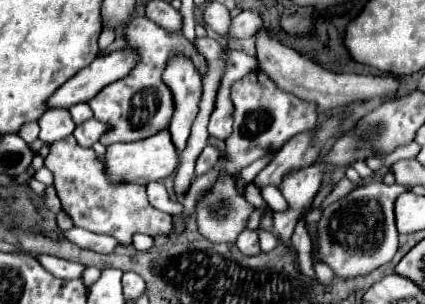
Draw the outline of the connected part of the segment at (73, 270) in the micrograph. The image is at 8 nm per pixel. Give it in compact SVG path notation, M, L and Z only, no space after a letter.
M37 254L37 260L57 278L63 278L63 280L71 280L71 278L81 278L81 272L83 272L83 264L77 264L77 262L71 262L71 260L63 260L63 258L57 258L57 256L51 256L51 254Z

